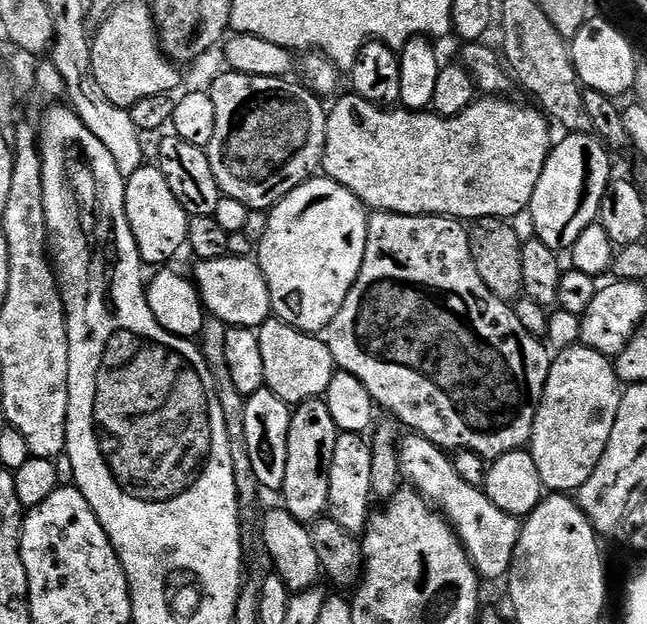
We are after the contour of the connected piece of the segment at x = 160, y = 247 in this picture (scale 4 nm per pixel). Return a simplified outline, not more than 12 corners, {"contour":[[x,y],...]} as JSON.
{"contour":[[159,166],[127,177],[124,205],[145,265],[188,243],[188,212]]}

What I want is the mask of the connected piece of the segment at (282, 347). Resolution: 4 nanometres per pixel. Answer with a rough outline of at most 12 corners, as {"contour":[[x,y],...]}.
{"contour":[[269,318],[264,387],[295,406],[327,393],[337,366],[319,335]]}

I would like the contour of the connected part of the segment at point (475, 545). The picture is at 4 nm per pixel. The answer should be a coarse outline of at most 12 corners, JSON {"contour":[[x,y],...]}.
{"contour":[[424,436],[403,479],[451,524],[477,573],[503,581],[521,521]]}

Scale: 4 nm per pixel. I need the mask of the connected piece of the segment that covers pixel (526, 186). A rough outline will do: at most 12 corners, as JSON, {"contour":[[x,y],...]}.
{"contour":[[355,94],[322,172],[365,209],[527,213],[554,147],[543,112],[462,114]]}

